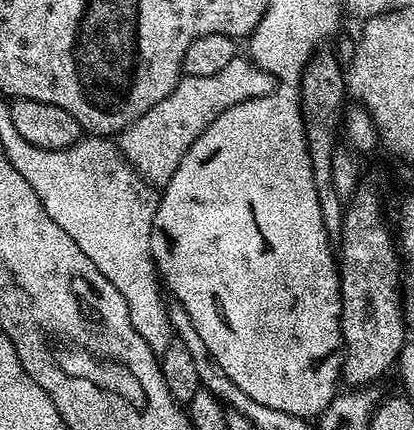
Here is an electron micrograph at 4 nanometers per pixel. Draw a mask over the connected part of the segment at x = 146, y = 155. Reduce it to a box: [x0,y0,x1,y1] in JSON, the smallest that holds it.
[117,58,276,186]

